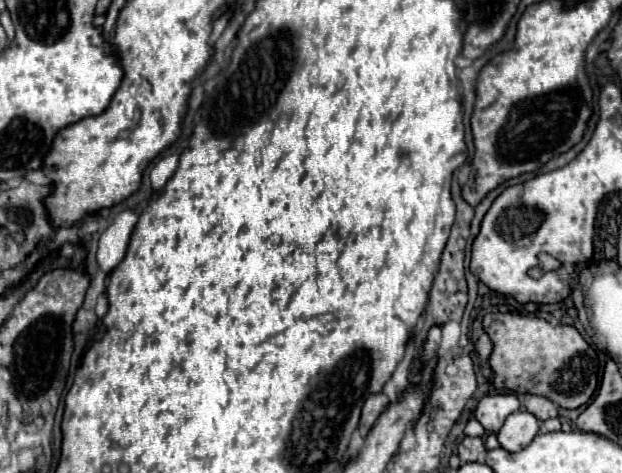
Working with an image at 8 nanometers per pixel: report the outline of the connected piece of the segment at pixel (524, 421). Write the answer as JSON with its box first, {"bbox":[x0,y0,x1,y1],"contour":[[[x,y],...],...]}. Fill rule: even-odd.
{"bbox":[497,412,539,452],"contour":[[[513,412],[505,420],[497,438],[499,438],[501,448],[505,448],[509,452],[519,452],[525,446],[529,446],[529,442],[533,442],[533,438],[537,434],[539,434],[539,420],[533,418],[533,414]]]}

